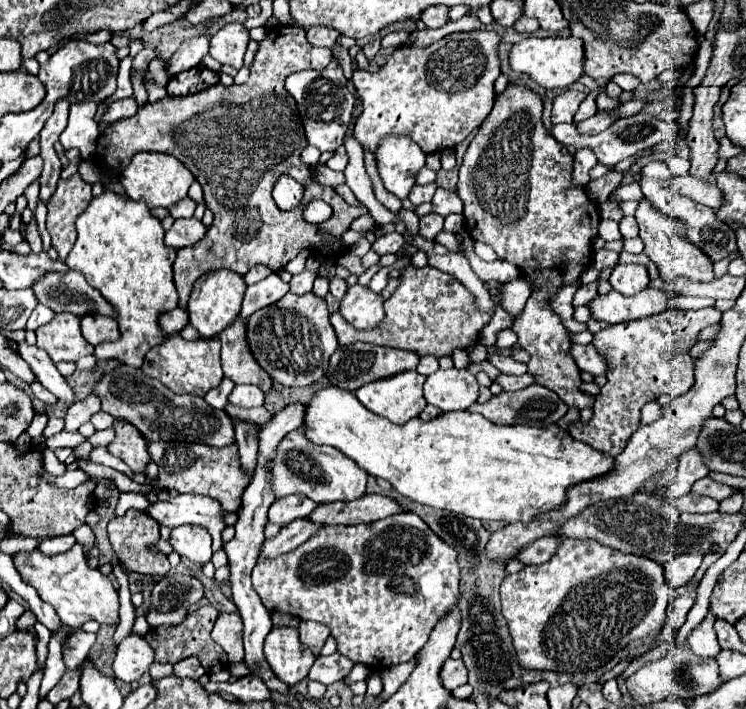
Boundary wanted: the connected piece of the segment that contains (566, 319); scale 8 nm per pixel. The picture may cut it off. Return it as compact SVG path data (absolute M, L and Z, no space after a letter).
M561 286L559 294L553 294L553 302L549 302L553 306L553 310L557 310L557 314L561 314L561 322L567 326L567 330L571 332L583 332L585 324L579 324L573 320L573 286Z

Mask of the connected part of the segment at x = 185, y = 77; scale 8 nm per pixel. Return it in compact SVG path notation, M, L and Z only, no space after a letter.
M197 66L197 68L191 68L187 72L173 76L167 84L167 92L171 96L189 96L189 94L197 94L217 82L219 82L217 72L213 72L205 66Z

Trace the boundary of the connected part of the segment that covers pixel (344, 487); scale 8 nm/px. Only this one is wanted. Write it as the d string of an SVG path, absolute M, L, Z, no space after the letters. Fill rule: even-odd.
M299 428L281 440L271 474L273 474L271 484L275 498L283 498L287 494L305 494L307 498L319 504L337 502L337 500L347 502L365 496L365 482L369 476L351 458L337 452L333 446L311 444Z

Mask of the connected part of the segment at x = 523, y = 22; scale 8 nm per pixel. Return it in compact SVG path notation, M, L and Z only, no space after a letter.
M521 16L515 26L513 26L519 34L533 34L539 30L539 22L535 18L527 18L527 16Z

